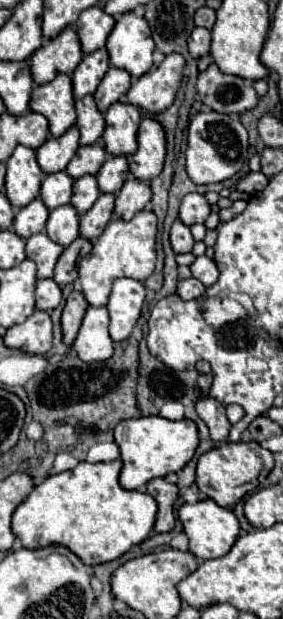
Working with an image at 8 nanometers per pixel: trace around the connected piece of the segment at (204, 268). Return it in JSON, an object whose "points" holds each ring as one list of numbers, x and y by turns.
{"points":[[198,256,194,260,194,264,190,266,190,270,192,270,192,276,198,278,204,286,212,286,220,278,218,266,214,264,214,260,210,260,206,256]]}

